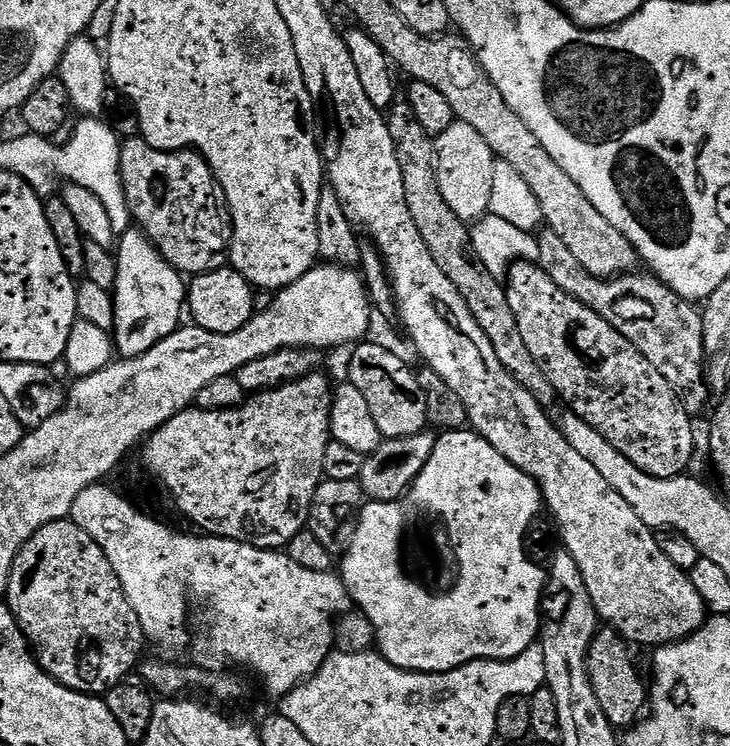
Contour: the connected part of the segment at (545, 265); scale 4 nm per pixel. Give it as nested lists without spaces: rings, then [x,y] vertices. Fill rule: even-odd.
[[[541,231],[537,244],[540,269],[563,292],[597,312],[602,319],[610,322],[610,326],[614,326],[614,330],[624,335],[646,358],[646,362],[650,362],[650,366],[654,366],[654,370],[658,370],[658,374],[670,382],[689,416],[699,417],[709,395],[705,391],[701,309],[693,301],[683,300],[652,274],[625,274],[615,278],[591,276],[582,262],[570,254],[562,238],[553,232]]]

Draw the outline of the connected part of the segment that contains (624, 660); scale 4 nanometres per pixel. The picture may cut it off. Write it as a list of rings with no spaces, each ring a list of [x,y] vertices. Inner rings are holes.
[[[601,627],[596,636],[592,639],[592,645],[588,651],[588,677],[594,690],[594,698],[598,698],[598,706],[602,706],[602,714],[611,722],[613,729],[627,730],[641,719],[643,708],[646,706],[646,684],[640,681],[636,673],[636,664],[632,661],[633,649],[627,640],[616,631],[615,628]]]

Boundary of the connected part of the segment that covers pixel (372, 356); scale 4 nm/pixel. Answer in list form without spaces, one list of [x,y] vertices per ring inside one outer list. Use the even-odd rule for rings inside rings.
[[[357,343],[351,349],[346,380],[362,393],[362,398],[366,398],[366,406],[370,406],[370,414],[374,414],[381,437],[393,440],[425,431],[428,424],[426,398],[422,394],[422,386],[418,386],[416,372],[408,369],[407,362],[398,353],[380,344],[368,343]]]

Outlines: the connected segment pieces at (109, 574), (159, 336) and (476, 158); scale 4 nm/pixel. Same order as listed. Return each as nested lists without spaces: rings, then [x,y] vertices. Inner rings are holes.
[[[71,519],[42,526],[42,530],[20,547],[8,579],[6,603],[31,644],[42,670],[75,692],[106,694],[131,673],[128,671],[135,666],[140,651],[146,648],[138,614],[134,614],[134,606],[130,606],[126,598],[118,574],[114,574],[114,566],[110,566],[98,542],[94,542],[94,538]]]
[[[132,226],[119,237],[115,249],[118,274],[112,287],[112,331],[114,348],[125,360],[133,360],[158,346],[181,327],[180,311],[186,308],[186,280],[170,266],[139,228]]]
[[[454,122],[446,130],[442,130],[440,136],[435,137],[434,151],[436,153],[438,190],[442,190],[442,198],[446,198],[446,206],[450,206],[450,210],[454,210],[454,214],[458,214],[458,218],[465,222],[475,222],[487,216],[497,158],[490,150],[490,146],[486,146],[482,134],[478,134],[478,130],[474,130],[474,126]]]

